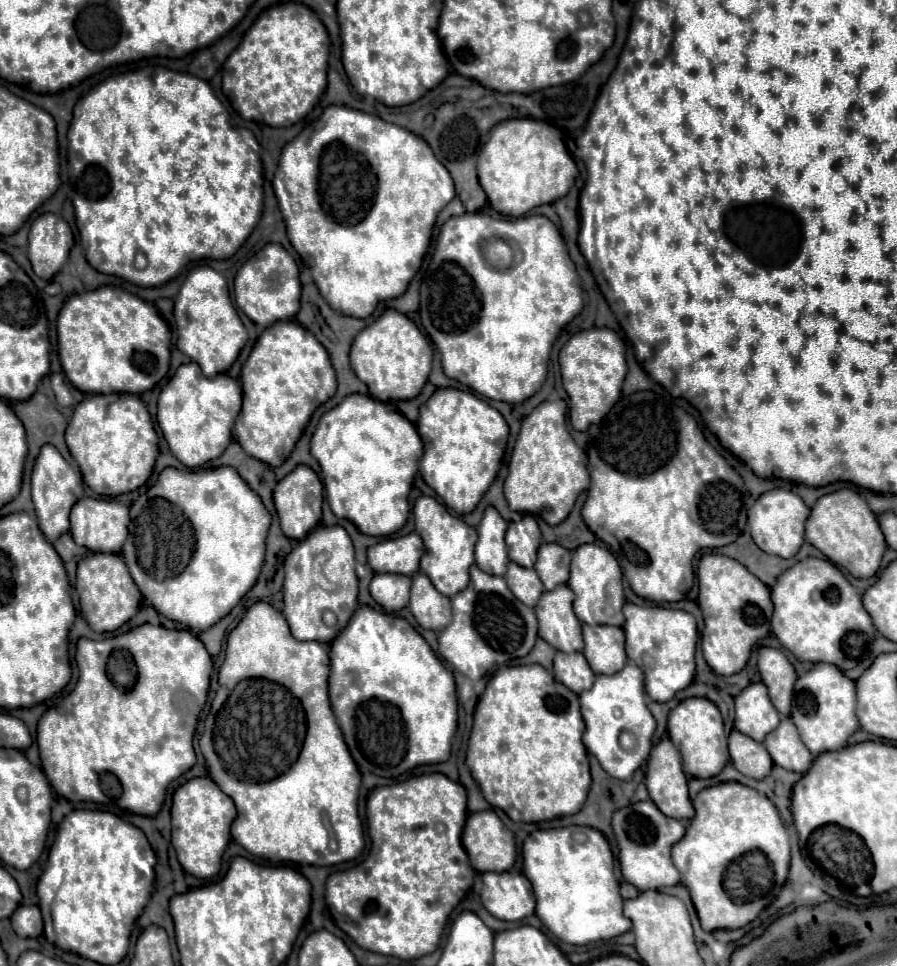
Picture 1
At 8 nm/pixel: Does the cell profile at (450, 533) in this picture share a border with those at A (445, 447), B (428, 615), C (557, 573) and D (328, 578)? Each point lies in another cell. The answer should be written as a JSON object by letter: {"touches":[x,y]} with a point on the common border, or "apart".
{"A":{"touches":[447,507]},"B":{"touches":[434,584]},"C":"apart","D":"apart"}

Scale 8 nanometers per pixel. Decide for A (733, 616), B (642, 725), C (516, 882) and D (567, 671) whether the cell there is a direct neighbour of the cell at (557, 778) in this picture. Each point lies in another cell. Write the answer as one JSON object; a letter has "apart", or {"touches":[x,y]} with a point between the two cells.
{"A":"apart","B":{"touches":[584,726]},"C":"apart","D":{"touches":[563,684]}}

